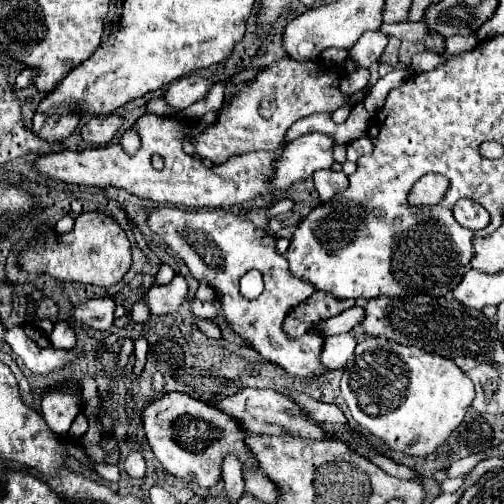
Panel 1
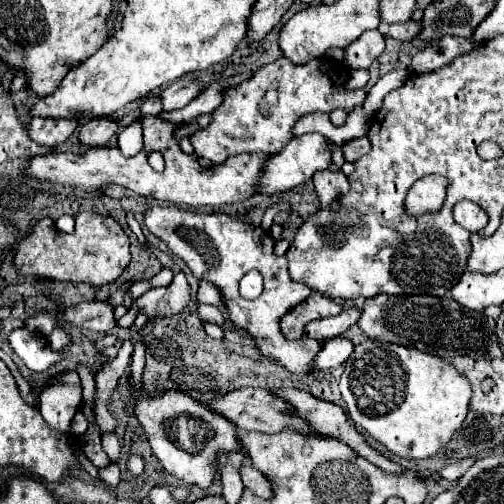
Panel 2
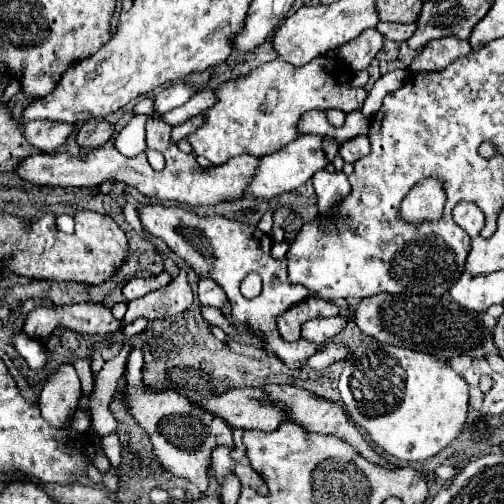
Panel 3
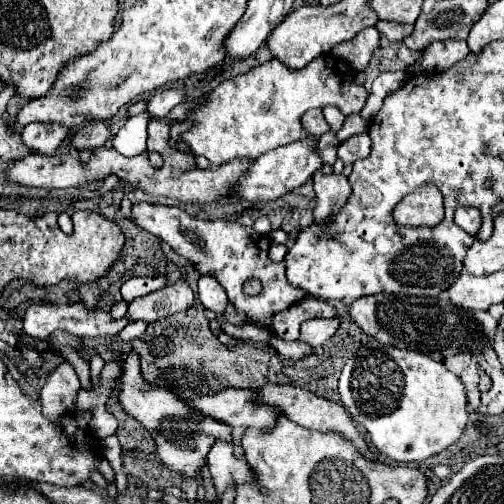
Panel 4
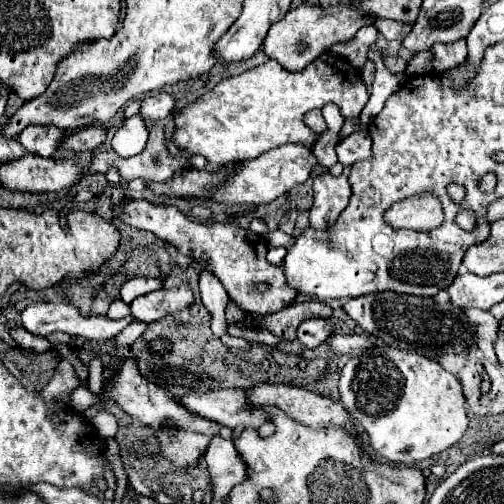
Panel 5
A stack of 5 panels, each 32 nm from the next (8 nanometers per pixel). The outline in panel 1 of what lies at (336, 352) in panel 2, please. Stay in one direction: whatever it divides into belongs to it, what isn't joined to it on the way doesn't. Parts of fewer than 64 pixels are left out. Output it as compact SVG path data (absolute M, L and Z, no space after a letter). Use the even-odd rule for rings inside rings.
M350 332L340 336L328 336L322 352L322 362L328 368L342 368L350 358L350 354L354 352L354 348L356 348L356 338Z

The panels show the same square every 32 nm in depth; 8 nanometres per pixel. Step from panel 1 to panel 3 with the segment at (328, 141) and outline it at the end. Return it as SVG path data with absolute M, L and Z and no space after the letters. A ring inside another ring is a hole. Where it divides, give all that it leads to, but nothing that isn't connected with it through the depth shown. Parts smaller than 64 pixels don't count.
M302 134L292 144L284 146L282 150L260 158L256 176L252 178L252 182L250 182L248 190L246 190L246 196L256 196L256 198L280 196L284 192L290 192L290 190L306 184L312 178L312 174L316 170L324 170L326 164L328 164L328 158L326 158L326 154L322 150L322 136Z

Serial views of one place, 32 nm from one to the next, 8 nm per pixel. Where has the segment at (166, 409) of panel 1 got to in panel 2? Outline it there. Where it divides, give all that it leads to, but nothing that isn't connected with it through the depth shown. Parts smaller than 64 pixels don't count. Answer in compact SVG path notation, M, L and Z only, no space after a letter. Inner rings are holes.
M170 390L162 396L140 398L134 412L142 422L152 452L164 470L186 484L196 484L206 490L218 474L218 454L242 450L238 444L236 426L218 412L212 412L206 404L192 400L188 394Z

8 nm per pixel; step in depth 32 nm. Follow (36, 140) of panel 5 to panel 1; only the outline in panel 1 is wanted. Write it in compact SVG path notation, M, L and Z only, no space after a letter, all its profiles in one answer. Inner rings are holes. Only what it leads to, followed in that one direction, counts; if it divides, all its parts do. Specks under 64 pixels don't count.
M36 112L32 120L32 130L46 140L66 140L78 126L78 120L80 120L78 114L46 116L42 112Z

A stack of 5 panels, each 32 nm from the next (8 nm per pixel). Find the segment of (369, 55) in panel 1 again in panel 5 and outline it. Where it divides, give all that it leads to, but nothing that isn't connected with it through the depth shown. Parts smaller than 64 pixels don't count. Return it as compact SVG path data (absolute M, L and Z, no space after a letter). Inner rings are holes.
M364 26L352 40L332 46L332 54L346 58L354 68L362 68L368 62L368 52L376 44L376 40L378 32L374 30L374 26Z

